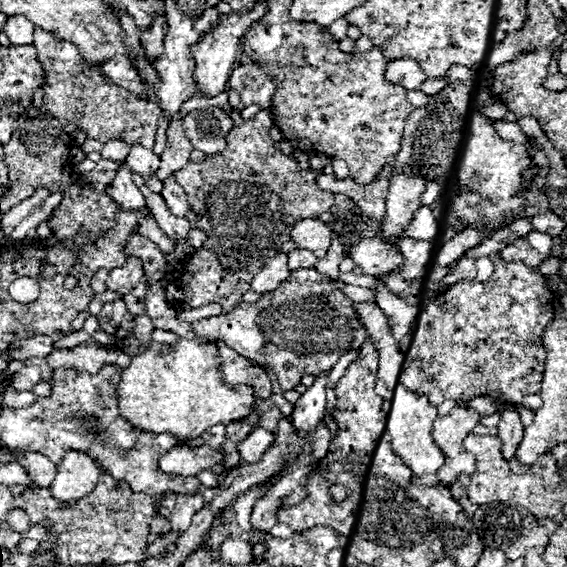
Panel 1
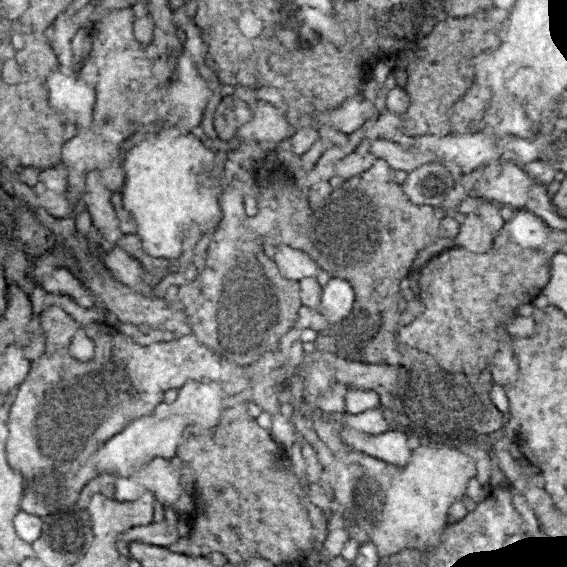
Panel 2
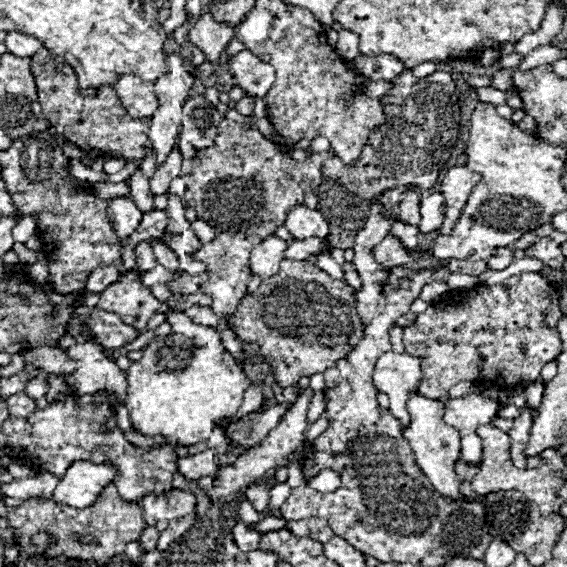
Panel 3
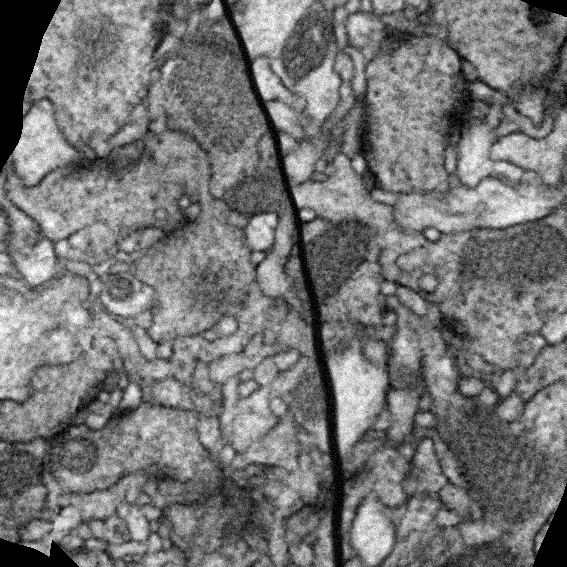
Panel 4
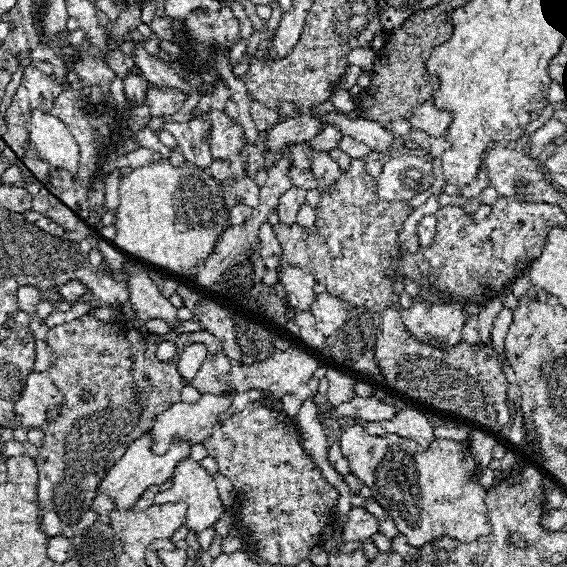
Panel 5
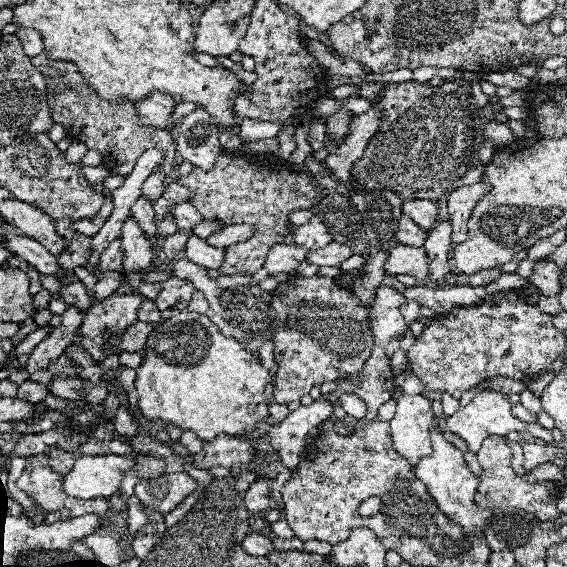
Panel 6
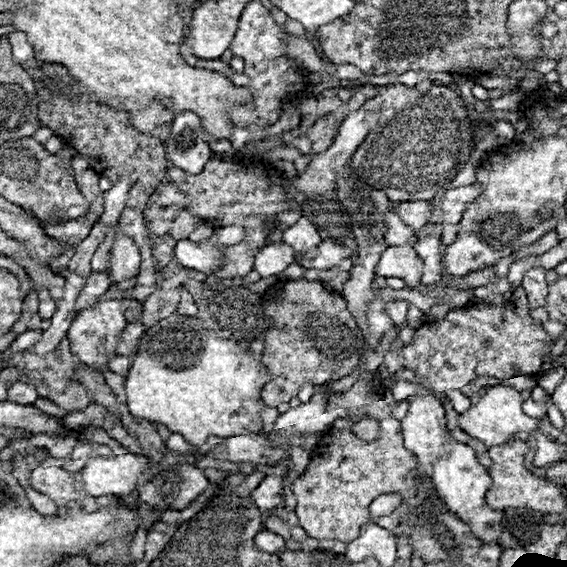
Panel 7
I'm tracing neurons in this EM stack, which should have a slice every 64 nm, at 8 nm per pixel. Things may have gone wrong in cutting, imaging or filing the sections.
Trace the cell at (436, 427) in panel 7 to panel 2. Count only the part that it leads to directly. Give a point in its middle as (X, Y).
(202, 402)

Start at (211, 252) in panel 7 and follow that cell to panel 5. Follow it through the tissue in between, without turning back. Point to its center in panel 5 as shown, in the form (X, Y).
(289, 204)

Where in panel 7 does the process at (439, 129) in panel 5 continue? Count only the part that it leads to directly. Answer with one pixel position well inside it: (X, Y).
(155, 122)

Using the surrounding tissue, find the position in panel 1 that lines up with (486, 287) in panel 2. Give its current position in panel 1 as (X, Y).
(317, 84)

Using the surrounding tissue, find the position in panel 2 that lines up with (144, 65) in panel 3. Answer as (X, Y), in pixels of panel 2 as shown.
(495, 121)

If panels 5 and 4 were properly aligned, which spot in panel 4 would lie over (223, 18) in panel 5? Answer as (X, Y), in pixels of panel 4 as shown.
(183, 530)

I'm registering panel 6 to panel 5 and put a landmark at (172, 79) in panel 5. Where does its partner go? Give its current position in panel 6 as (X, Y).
(54, 344)

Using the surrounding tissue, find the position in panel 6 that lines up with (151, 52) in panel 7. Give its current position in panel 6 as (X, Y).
(162, 49)

